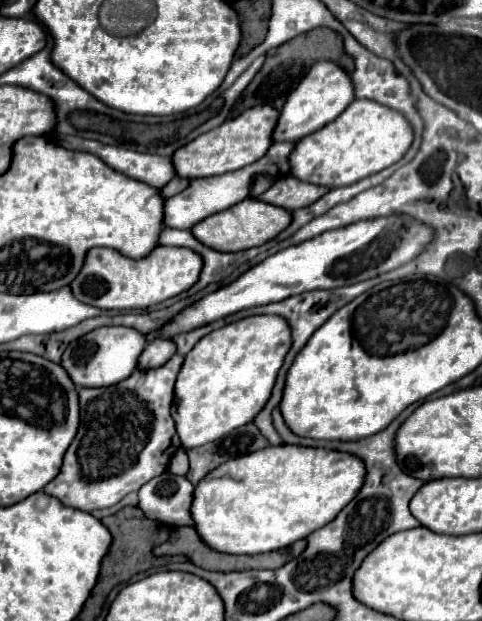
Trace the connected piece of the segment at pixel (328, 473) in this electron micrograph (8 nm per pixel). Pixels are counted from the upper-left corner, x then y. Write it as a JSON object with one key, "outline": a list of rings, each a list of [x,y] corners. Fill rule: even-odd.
{"outline":[[[267,446],[259,452],[227,460],[211,470],[193,492],[191,518],[201,540],[223,554],[263,554],[287,548],[289,544],[307,538],[317,528],[331,522],[337,512],[349,504],[355,492],[363,486],[363,462],[345,452],[305,446]]]}

